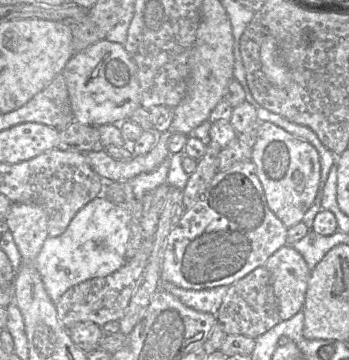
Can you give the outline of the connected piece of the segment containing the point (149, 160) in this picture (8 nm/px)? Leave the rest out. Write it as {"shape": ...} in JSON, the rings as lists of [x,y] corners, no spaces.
{"shape":[[[170,131],[158,134],[156,143],[149,152],[143,155],[134,155],[129,160],[114,159],[106,152],[105,149],[91,151],[84,154],[86,154],[89,165],[105,182],[131,181],[134,177],[142,173],[148,173],[155,170],[167,157],[172,155],[168,150],[168,139],[172,134],[173,133]]]}

